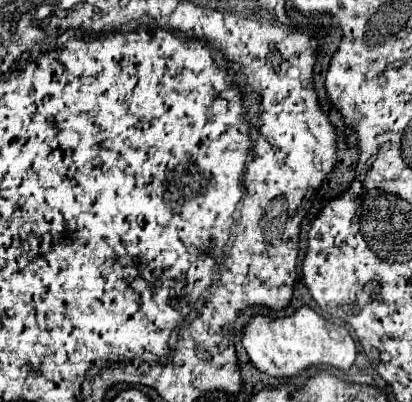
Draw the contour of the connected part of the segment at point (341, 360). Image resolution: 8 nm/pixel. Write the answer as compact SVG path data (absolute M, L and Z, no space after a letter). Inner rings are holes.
M300 306L292 316L274 318L256 314L242 330L242 344L252 360L252 364L270 376L296 376L308 366L334 366L348 370L356 358L356 346L348 330L328 322L324 316L316 314L310 306Z

